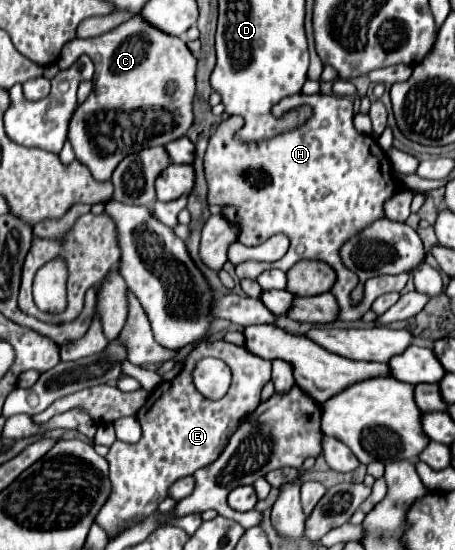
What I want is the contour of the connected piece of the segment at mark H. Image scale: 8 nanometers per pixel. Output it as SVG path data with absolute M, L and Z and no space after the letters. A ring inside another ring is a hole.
M297 93L295 97L287 97L279 105L273 106L272 114L283 117L301 105L309 105L313 109L309 121L297 129L277 135L275 139L251 143L235 141L235 133L243 127L241 117L227 117L217 125L205 153L205 179L209 187L207 203L221 207L223 217L239 227L237 237L247 247L261 245L275 233L283 233L291 241L285 257L275 263L243 261L235 265L239 279L255 279L267 269L287 271L301 259L323 261L331 265L337 275L335 285L329 291L335 295L339 305L337 319L357 321L371 309L371 303L379 295L401 291L409 279L409 273L367 279L363 303L351 307L349 295L359 279L349 269L343 269L343 263L339 261L339 243L353 233L359 233L359 229L367 227L367 223L383 217L383 203L401 187L395 181L389 159L379 143L371 135L367 137L353 127L353 101L349 97ZM245 173L249 173L251 181L259 185L259 189L251 185Z

